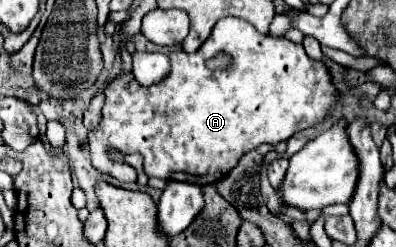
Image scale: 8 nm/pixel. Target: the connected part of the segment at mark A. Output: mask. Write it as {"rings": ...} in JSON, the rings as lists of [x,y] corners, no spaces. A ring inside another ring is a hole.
{"rings":[[[238,17],[220,19],[208,41],[196,53],[188,55],[184,51],[174,51],[168,59],[170,73],[156,85],[140,85],[134,73],[120,73],[106,85],[100,125],[88,133],[92,167],[100,173],[112,175],[118,181],[136,181],[136,171],[124,161],[112,161],[108,151],[114,149],[122,155],[138,151],[144,155],[144,173],[148,177],[186,181],[206,187],[226,177],[250,149],[256,149],[262,143],[278,145],[280,141],[288,141],[294,133],[320,123],[338,101],[334,83],[322,61],[310,59],[302,45],[292,43],[286,37],[262,35],[252,29],[248,21]],[[218,53],[228,55],[232,63],[228,67],[210,69],[206,61]]]}

